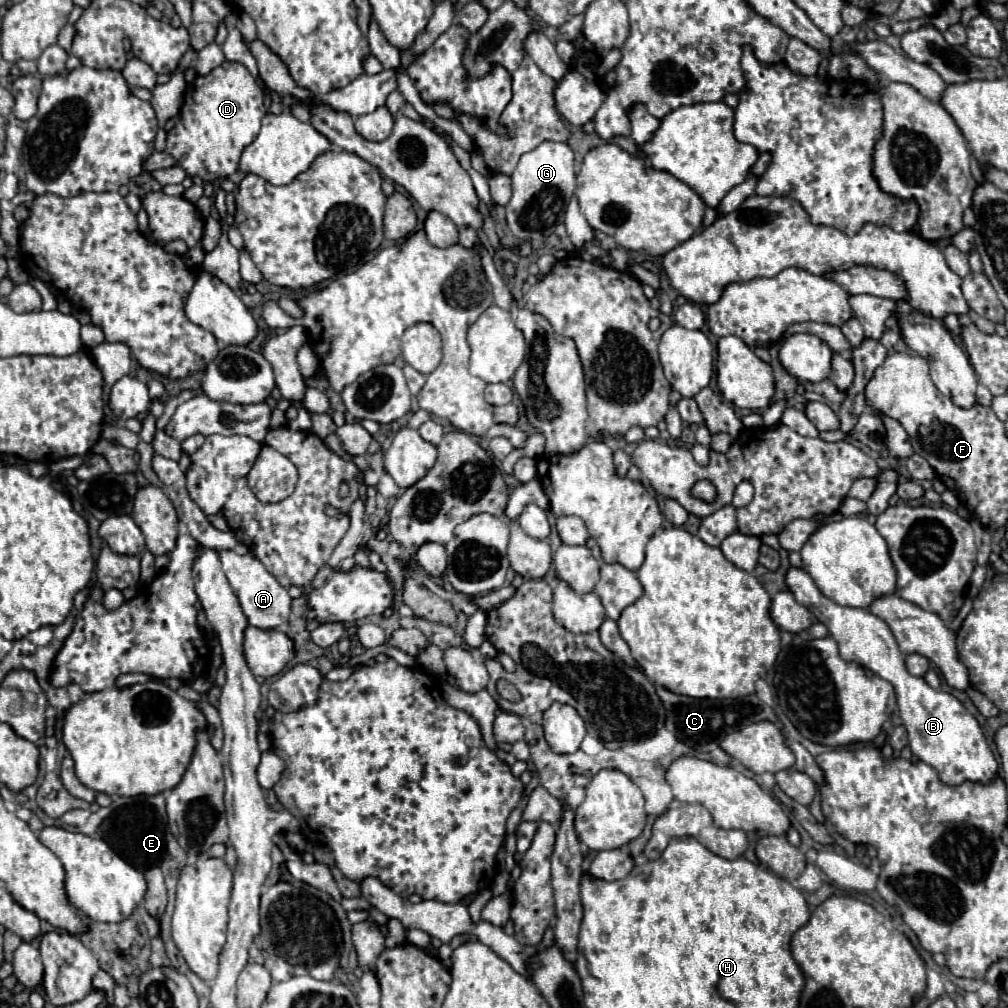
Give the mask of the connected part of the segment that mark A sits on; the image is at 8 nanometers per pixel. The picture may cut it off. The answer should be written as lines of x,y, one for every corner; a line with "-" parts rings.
226,550
226,552
220,552
220,560
222,560
222,568
226,572
226,578
230,580
230,586
234,590
234,594
238,596
242,612
246,614
250,626
256,626
262,630
272,630
286,622
286,618
290,614
292,598
290,598
288,590
282,588
278,584
278,580
262,566
262,562
258,562
258,558
254,558
254,554
240,556
234,550

